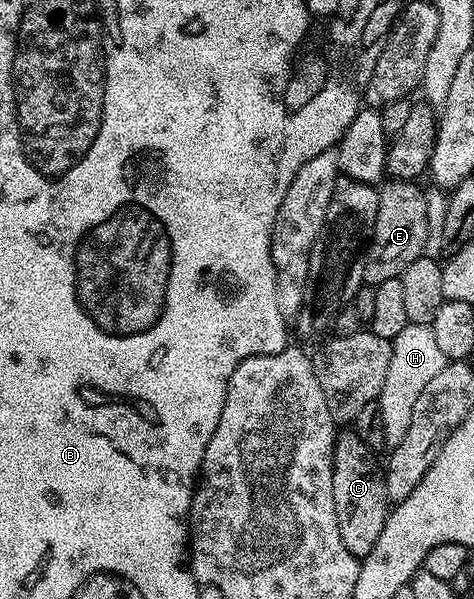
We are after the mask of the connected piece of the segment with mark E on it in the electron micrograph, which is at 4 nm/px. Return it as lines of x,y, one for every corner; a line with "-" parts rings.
387,181
378,188
379,204
377,221
367,245
363,260
363,282
367,285
378,285
390,279
400,278
413,261
417,261
425,249
429,233
427,216
427,191
419,188
415,181

